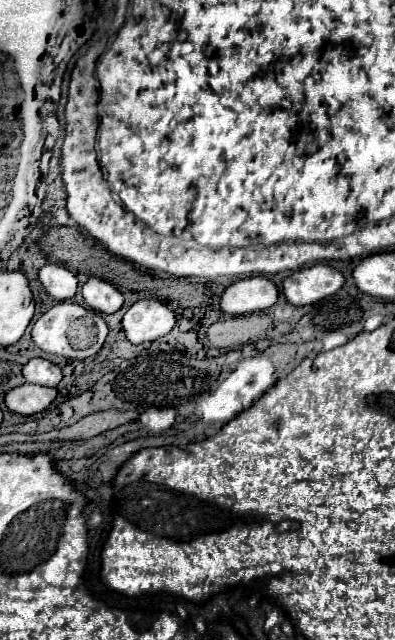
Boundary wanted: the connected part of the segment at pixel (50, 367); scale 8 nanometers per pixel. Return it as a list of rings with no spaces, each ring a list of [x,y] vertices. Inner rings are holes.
[[[45,358],[29,360],[23,366],[23,376],[25,376],[25,382],[29,384],[41,384],[41,386],[51,386],[51,388],[55,388],[63,378],[61,368]]]

